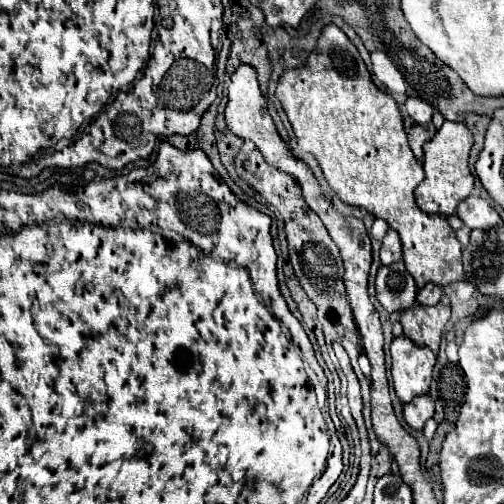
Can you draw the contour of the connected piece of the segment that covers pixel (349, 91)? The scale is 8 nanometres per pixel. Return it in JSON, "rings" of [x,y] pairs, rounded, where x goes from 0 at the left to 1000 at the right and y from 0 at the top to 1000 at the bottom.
{"rings":[[[663,48],[639,56],[627,95],[615,103],[607,127],[591,139],[567,139],[560,147],[548,175],[548,194],[571,226],[591,290],[603,302],[623,306],[643,341],[643,353],[651,357],[667,389],[683,405],[726,413],[738,429],[766,437],[770,448],[794,464],[798,516],[833,571],[849,560],[885,567],[909,556],[925,556],[925,544],[917,536],[917,484],[909,480],[905,460],[893,452],[881,429],[853,429],[825,405],[821,373],[841,357],[841,337],[810,290],[810,270],[798,250],[790,206],[774,187],[762,187],[742,171],[710,95],[675,56],[667,56]]]}

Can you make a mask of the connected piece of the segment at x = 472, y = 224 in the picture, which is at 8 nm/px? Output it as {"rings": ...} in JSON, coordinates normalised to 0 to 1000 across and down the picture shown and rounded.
{"rings":[[[929,389],[921,401],[909,405],[905,425],[929,452],[956,452],[972,456],[992,440],[992,429],[980,409],[972,409],[960,393],[952,389]]]}

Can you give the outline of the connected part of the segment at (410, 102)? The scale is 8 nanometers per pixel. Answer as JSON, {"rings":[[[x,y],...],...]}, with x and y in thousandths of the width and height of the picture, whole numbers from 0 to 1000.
{"rings":[[[813,190],[806,198],[806,214],[810,214],[810,230],[829,246],[849,246],[857,238],[857,210],[833,194]]]}

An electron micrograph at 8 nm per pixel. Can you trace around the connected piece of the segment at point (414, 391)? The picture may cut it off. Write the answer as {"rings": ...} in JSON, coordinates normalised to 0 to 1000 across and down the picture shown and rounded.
{"rings":[[[790,667],[774,687],[778,706],[778,758],[786,786],[798,802],[817,798],[825,786],[845,782],[857,758],[857,730],[865,706],[841,687],[825,687],[806,667]]]}

